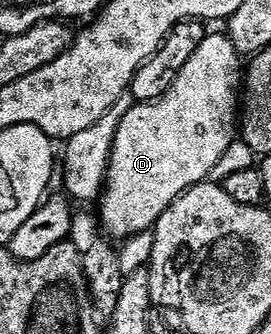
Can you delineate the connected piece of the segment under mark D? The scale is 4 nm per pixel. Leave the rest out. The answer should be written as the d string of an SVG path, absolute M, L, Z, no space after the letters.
M207 34L206 39L200 45L200 49L196 49L196 53L192 53L192 61L188 61L188 65L184 65L184 69L180 69L180 73L176 77L176 81L172 81L172 89L168 89L168 93L164 93L164 97L160 97L154 103L139 103L120 121L120 125L116 129L116 137L114 138L114 148L110 150L110 162L105 168L106 171L106 192L102 195L102 211L100 210L100 222L102 230L110 236L114 241L125 241L132 235L141 235L149 232L158 219L174 204L189 187L195 187L198 183L205 183L210 178L212 169L216 169L216 161L220 161L220 157L224 157L224 153L228 153L228 149L236 142L236 132L240 127L240 91L239 88L244 83L244 67L240 62L238 50L235 49L234 43L230 39L229 34L214 35Z

